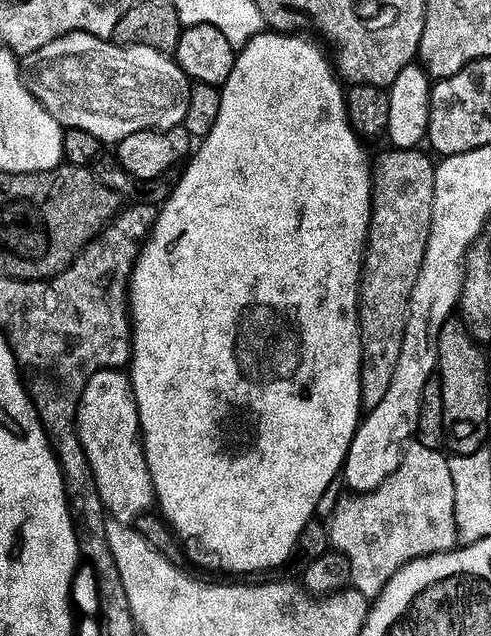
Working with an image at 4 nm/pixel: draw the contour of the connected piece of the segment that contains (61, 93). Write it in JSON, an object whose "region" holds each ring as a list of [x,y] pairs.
{"region":[[[70,34],[22,59],[21,73],[31,95],[51,113],[56,123],[59,121],[67,130],[89,132],[89,136],[98,138],[103,144],[121,143],[125,136],[133,136],[133,132],[172,130],[183,125],[189,112],[191,79],[174,57],[153,48],[120,44],[92,34]]]}

